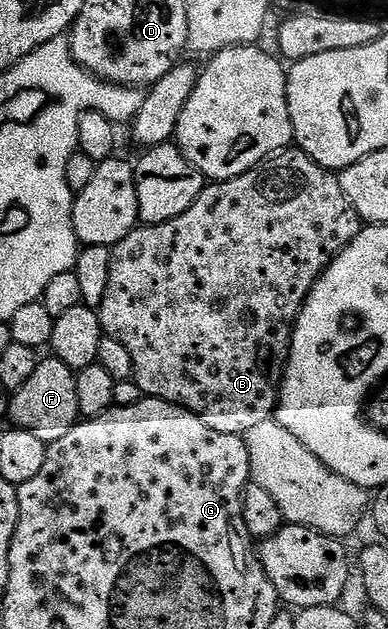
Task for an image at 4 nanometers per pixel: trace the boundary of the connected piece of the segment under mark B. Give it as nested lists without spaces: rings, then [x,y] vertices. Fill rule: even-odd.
[[[297,147],[275,153],[256,167],[244,171],[244,175],[207,184],[196,203],[192,203],[192,207],[188,207],[184,215],[176,215],[176,219],[168,219],[168,223],[159,225],[139,224],[120,244],[113,246],[108,289],[104,291],[102,305],[96,311],[102,324],[102,332],[105,336],[116,339],[116,343],[121,343],[128,355],[132,355],[132,379],[140,387],[142,394],[195,413],[197,417],[204,419],[204,423],[208,423],[208,427],[212,427],[212,431],[220,431],[224,435],[244,435],[252,431],[252,427],[257,427],[259,423],[269,421],[275,416],[279,385],[286,368],[286,358],[290,356],[290,337],[294,333],[298,312],[301,311],[312,287],[322,276],[322,270],[329,265],[330,258],[348,247],[348,243],[352,243],[352,239],[363,227],[362,218],[348,203],[333,172],[315,163],[307,153]]]

